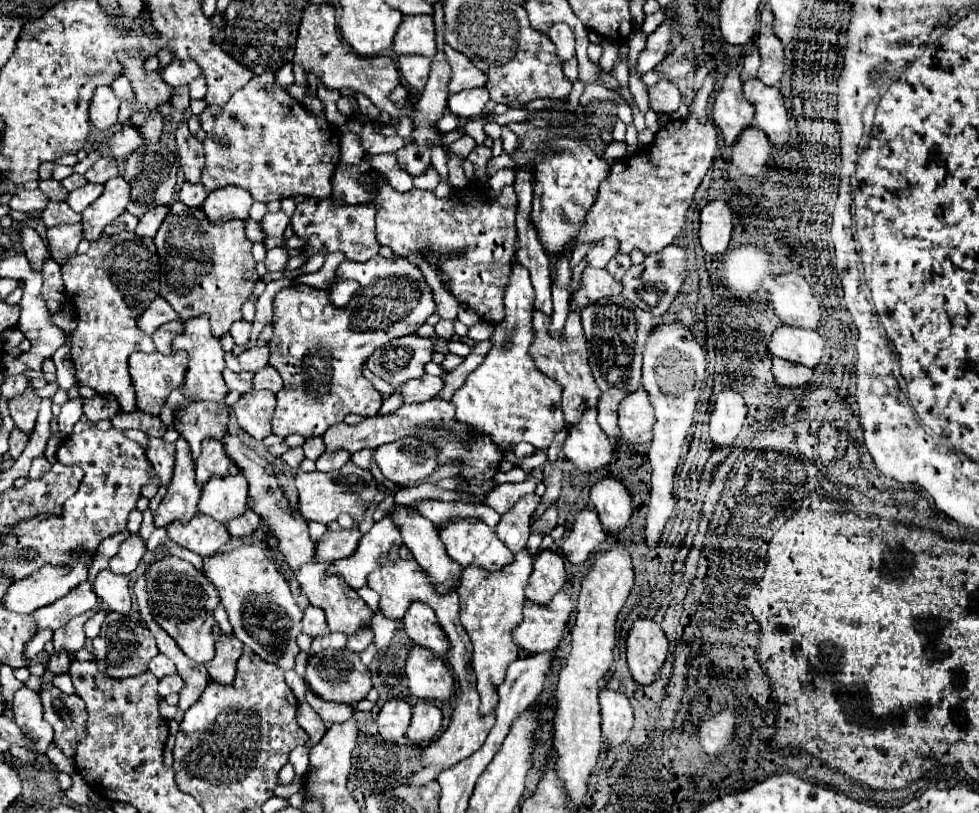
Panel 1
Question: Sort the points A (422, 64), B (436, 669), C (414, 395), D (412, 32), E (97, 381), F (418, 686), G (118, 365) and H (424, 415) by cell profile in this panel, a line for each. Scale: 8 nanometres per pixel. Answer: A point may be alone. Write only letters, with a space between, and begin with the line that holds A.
A
B F
C
D
E G
H

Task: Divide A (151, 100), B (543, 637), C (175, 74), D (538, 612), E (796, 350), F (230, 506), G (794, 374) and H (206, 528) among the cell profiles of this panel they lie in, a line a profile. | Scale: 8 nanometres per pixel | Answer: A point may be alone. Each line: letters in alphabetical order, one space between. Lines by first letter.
A
B D
C
E
F
G
H

